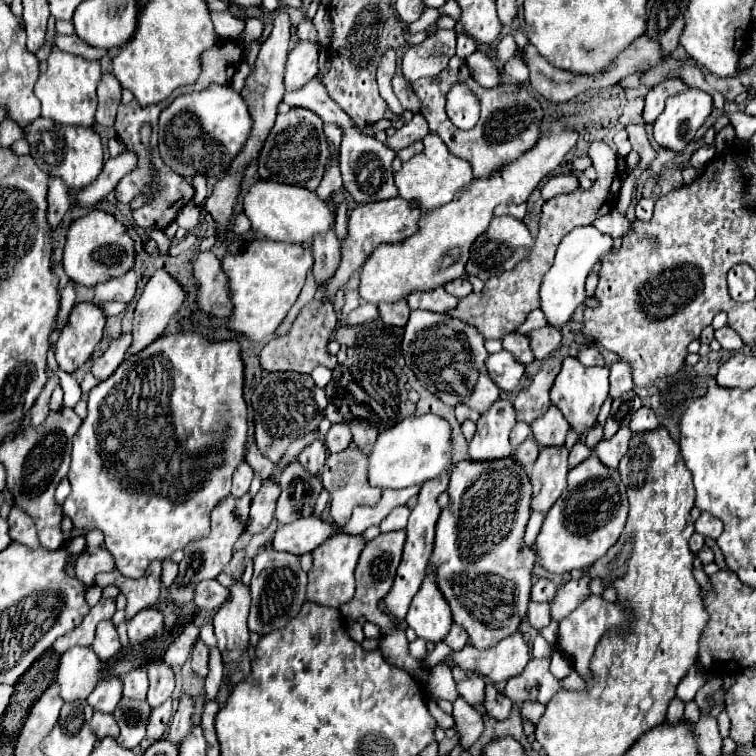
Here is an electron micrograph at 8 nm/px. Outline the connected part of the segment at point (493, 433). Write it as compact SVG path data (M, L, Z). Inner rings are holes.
M510 400L494 402L478 420L478 430L470 442L468 458L474 462L490 462L512 456L508 434L516 424Z

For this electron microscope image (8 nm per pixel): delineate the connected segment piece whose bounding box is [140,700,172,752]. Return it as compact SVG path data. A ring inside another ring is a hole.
M166 700L162 706L154 708L152 714L150 714L150 720L148 720L148 732L146 732L146 738L140 742L140 750L144 752L146 748L150 748L154 742L162 740L164 734L166 734L166 728L170 724L170 718L172 718L172 700Z

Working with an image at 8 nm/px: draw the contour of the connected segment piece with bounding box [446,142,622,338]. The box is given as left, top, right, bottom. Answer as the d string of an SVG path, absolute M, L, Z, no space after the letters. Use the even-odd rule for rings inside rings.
M592 142L588 156L592 160L592 166L598 172L594 186L590 190L576 190L576 192L562 194L562 196L556 196L556 198L544 202L542 216L540 216L540 232L534 238L534 246L530 248L528 256L524 260L520 260L512 270L502 272L500 276L488 278L488 282L484 284L484 290L480 294L468 294L466 298L462 298L456 308L446 310L448 316L474 326L484 338L504 338L508 332L516 330L528 318L528 314L532 310L538 308L538 286L540 286L546 270L550 270L550 266L554 262L554 254L556 254L560 240L570 230L574 230L578 226L592 224L598 216L608 214L610 208L614 208L614 204L618 200L622 182L620 182L620 174L616 168L616 158L618 158L616 152L604 142Z

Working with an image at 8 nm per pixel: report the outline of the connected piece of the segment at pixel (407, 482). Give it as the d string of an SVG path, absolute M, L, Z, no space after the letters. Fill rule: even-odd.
M434 414L412 416L390 430L378 434L372 452L368 454L368 484L378 488L408 488L414 484L422 484L426 480L436 478L446 472L452 458L452 442L450 442L450 426Z

